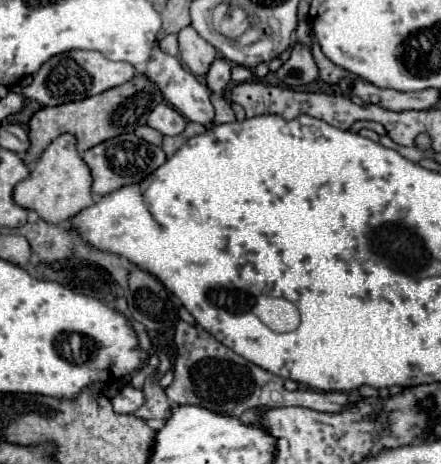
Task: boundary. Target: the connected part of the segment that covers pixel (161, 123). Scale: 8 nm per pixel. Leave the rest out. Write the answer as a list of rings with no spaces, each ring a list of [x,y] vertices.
[[[161,102],[149,112],[147,124],[159,130],[163,136],[177,136],[185,130],[187,120],[175,108],[169,108],[165,102]]]

